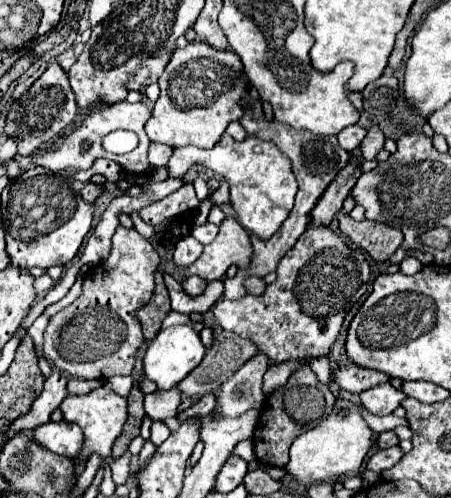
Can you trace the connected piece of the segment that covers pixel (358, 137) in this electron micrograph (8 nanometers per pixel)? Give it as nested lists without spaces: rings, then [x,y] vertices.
[[[350,125],[348,129],[342,129],[336,137],[338,137],[340,147],[350,153],[350,151],[354,151],[356,147],[360,147],[362,139],[366,137],[366,129],[362,129],[360,125]]]

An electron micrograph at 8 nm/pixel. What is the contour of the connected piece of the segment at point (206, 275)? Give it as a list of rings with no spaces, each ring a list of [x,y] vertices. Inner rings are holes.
[[[228,215],[222,221],[216,239],[204,247],[194,265],[188,265],[188,269],[184,269],[184,277],[198,275],[206,281],[222,279],[232,263],[236,263],[238,267],[246,267],[250,263],[250,255],[252,243],[246,229]]]

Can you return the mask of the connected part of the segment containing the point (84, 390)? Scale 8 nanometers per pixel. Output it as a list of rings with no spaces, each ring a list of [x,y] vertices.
[[[71,378],[67,382],[67,389],[72,394],[83,395],[91,392],[92,390],[103,385],[103,381],[92,380],[80,380],[77,378]]]

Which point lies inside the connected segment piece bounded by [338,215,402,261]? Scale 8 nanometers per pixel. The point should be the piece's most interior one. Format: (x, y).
(378, 240)

